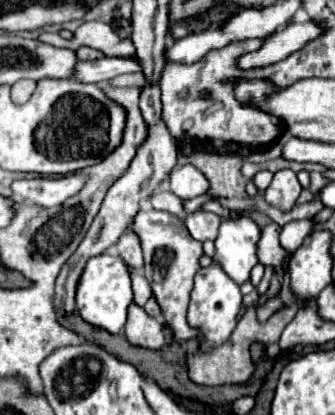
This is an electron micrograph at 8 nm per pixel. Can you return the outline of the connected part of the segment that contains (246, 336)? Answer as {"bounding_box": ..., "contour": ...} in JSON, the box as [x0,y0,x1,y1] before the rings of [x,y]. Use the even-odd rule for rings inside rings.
{"bounding_box":[184,271,298,386],"contour":[[[288,271],[284,274],[284,284],[282,284],[279,293],[282,308],[276,310],[266,322],[258,322],[256,318],[256,308],[248,308],[248,312],[244,314],[244,318],[238,322],[236,330],[232,332],[232,336],[216,350],[212,350],[210,354],[194,354],[194,342],[186,342],[184,348],[188,352],[186,358],[186,370],[188,370],[188,378],[194,384],[202,384],[202,386],[220,386],[220,384],[244,384],[248,382],[248,378],[254,374],[254,360],[250,356],[250,346],[254,342],[260,342],[264,346],[274,344],[280,340],[280,334],[284,330],[284,326],[294,318],[296,310],[298,310],[298,302],[296,298],[292,298],[292,290],[290,290],[290,277]]]}

